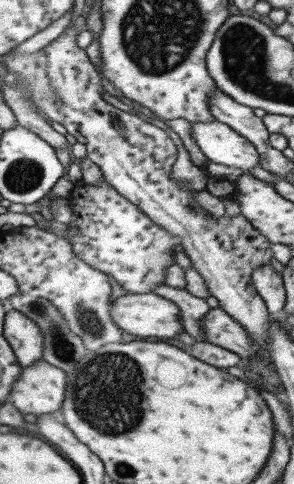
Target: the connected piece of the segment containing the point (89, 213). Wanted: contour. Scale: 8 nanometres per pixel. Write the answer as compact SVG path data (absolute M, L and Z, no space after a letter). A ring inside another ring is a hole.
M80 180L73 185L67 199L72 205L72 216L67 225L62 226L62 234L82 262L112 276L128 293L152 293L156 286L163 284L164 270L175 263L174 250L180 250L174 235L157 226L106 181L90 185ZM67 226L76 231L64 231Z

